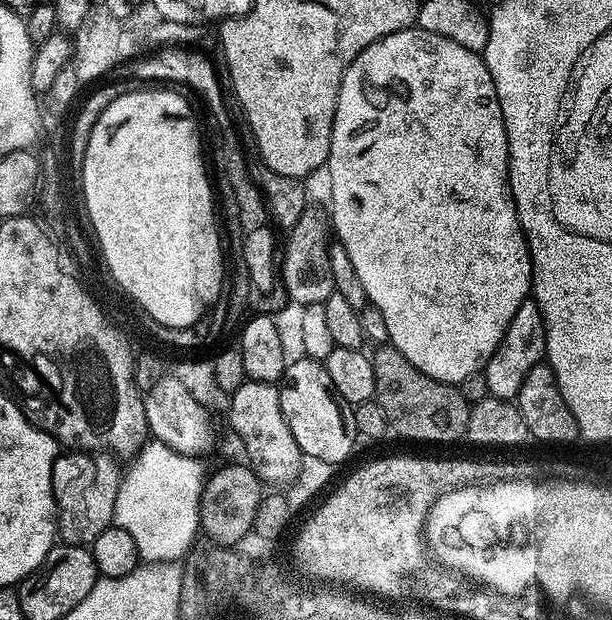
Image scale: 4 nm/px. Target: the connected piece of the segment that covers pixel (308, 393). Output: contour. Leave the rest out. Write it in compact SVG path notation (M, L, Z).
M307 357L287 362L278 396L284 421L288 421L288 429L292 429L292 437L296 437L296 445L304 453L335 465L341 465L353 453L355 436L348 426L347 412L342 412L343 404L334 390L332 377L328 377L325 362Z

